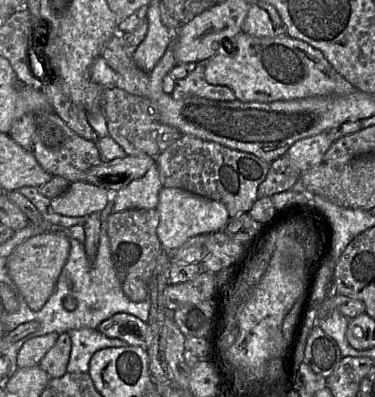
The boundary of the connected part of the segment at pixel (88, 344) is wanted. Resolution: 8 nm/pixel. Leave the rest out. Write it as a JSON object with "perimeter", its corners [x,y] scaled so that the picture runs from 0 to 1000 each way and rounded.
{"perimeter":[[[192,829],[181,841],[189,854],[189,884],[176,940],[232,940],[240,904],[253,887],[293,874],[339,872],[328,856],[291,851],[259,829]]]}

